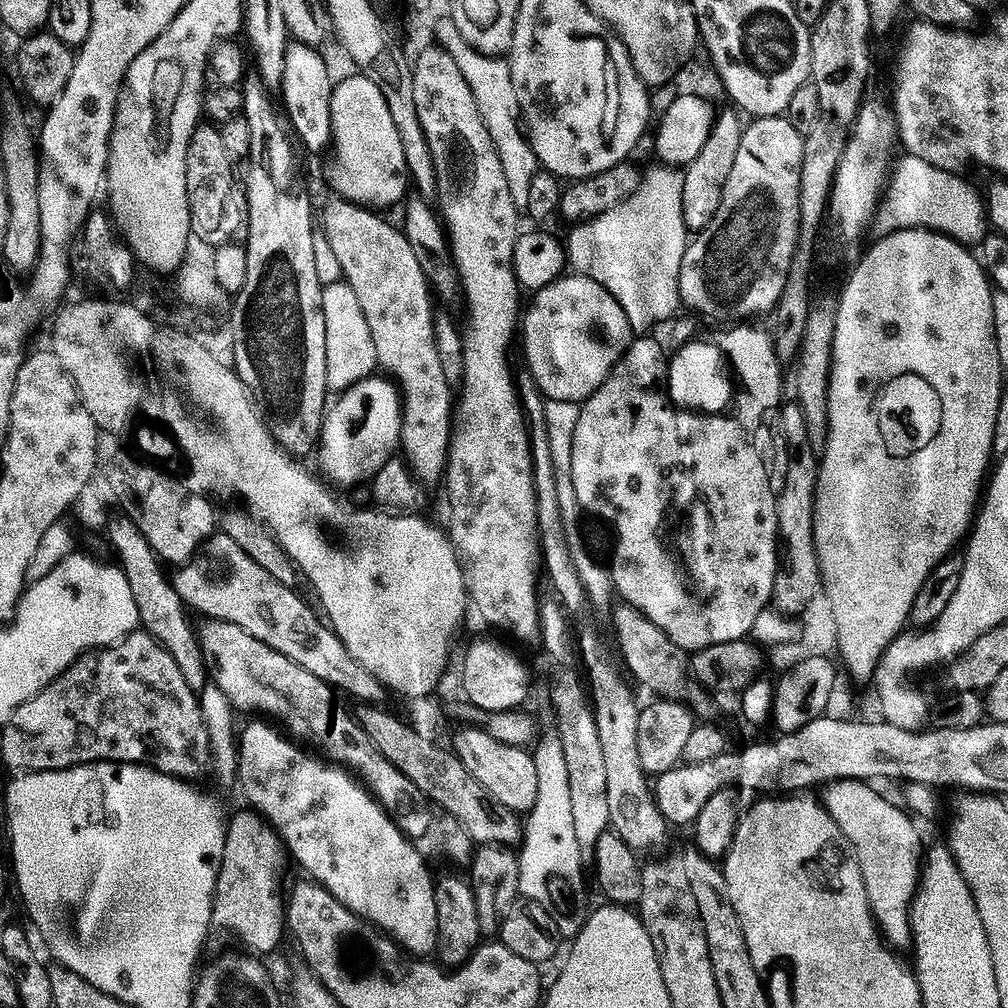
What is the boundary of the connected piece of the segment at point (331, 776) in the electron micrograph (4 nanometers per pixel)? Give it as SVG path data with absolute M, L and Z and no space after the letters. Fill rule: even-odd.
M264 718L253 720L256 720L253 724L245 728L243 725L238 736L238 784L244 787L244 796L252 803L249 805L284 839L291 859L295 863L297 860L312 875L309 877L342 902L342 906L376 925L384 935L391 936L405 953L416 958L431 957L438 938L438 906L434 876L428 873L429 861L420 855L387 810L349 769L330 766L329 761L319 755L311 756L307 747L289 738L275 723Z

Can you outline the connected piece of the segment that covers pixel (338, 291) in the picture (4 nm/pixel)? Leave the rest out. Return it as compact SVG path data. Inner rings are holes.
M347 282L329 283L324 290L322 310L326 314L326 374L333 393L343 394L355 384L361 384L377 371L374 338L366 326L366 314L358 306L358 298Z

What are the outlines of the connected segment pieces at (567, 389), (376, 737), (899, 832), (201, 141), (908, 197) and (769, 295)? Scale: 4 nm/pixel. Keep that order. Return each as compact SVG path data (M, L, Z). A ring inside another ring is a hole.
M565 274L550 286L535 293L532 305L522 316L524 356L528 359L531 379L548 400L583 405L606 382L616 364L628 352L634 333L622 306L598 282L579 274Z
M424 696L413 697L409 701L410 714L415 722L413 728L398 717L384 712L385 709L370 706L361 707L363 709L358 712L357 721L381 754L395 768L402 770L444 812L450 813L466 830L475 845L500 844L511 848L519 845L523 841L521 819L515 813L500 811L457 754L440 746L440 730L446 719L443 705L434 701L435 699Z
M842 780L827 789L822 796L822 803L829 814L838 822L844 839L854 849L856 861L860 864L862 878L866 882L866 894L870 898L872 913L883 932L885 940L893 949L901 950L913 943L912 938L912 903L922 879L922 857L926 847L920 841L920 832L916 829L917 821L899 803L891 804L884 796L875 792L871 783L862 780Z
M208 122L201 123L200 127L194 130L194 138L190 138L186 154L186 186L192 234L210 242L216 249L243 241L248 234L248 194L245 185L236 181L236 172L237 169L230 162L230 154L226 154L220 128Z
M905 155L895 165L892 179L880 202L880 211L874 221L875 231L886 237L892 232L925 228L927 232L941 232L965 246L979 245L990 228L986 200L962 177L938 166L930 166L930 162L922 162L922 158Z
M787 115L762 116L753 119L745 127L742 134L742 146L738 146L738 158L734 162L734 170L730 170L730 182L726 182L726 190L722 194L722 206L718 206L718 214L714 214L714 222L706 226L706 230L695 233L689 243L686 254L682 258L680 271L680 298L685 309L693 308L696 312L733 312L737 321L748 322L755 312L775 313L776 304L784 293L796 250L800 247L800 199L802 198L802 166L804 162L804 138L791 124Z

